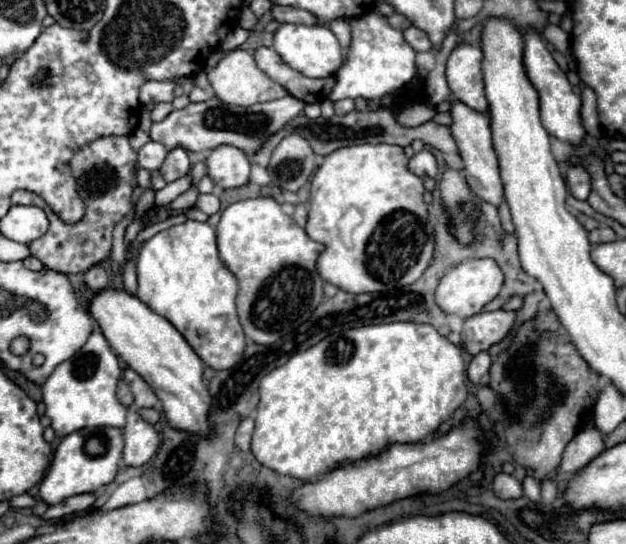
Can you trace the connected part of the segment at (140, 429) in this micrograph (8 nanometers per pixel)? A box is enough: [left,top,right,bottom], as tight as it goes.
[122,409,160,467]

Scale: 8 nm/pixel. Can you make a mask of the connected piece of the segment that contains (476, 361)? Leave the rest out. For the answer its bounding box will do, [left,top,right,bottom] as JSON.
[468,351,492,385]

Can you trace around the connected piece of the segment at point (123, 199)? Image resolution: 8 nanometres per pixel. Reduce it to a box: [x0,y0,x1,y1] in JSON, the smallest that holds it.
[12,137,136,273]

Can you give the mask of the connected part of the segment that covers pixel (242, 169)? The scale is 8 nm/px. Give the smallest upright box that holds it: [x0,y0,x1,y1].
[206,145,250,189]

